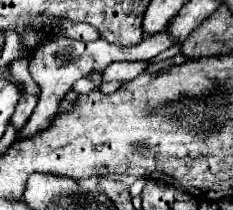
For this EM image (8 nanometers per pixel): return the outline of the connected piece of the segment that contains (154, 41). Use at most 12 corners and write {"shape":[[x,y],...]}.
{"shape":[[168,32],[154,34],[134,48],[124,60],[150,60],[170,48]]}

